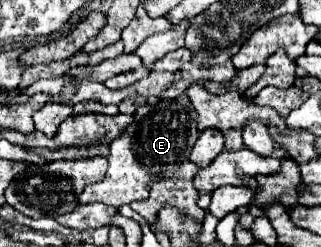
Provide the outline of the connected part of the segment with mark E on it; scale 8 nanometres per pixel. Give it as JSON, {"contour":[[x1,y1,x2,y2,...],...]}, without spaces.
{"contour":[[185,94,173,100,161,100,155,106,139,106,133,114,133,122,109,144,109,168,101,182,87,186,77,198,79,204,103,202,119,208,133,200,145,200,151,184,175,174,179,162,189,158,189,152,199,136,195,112]]}

